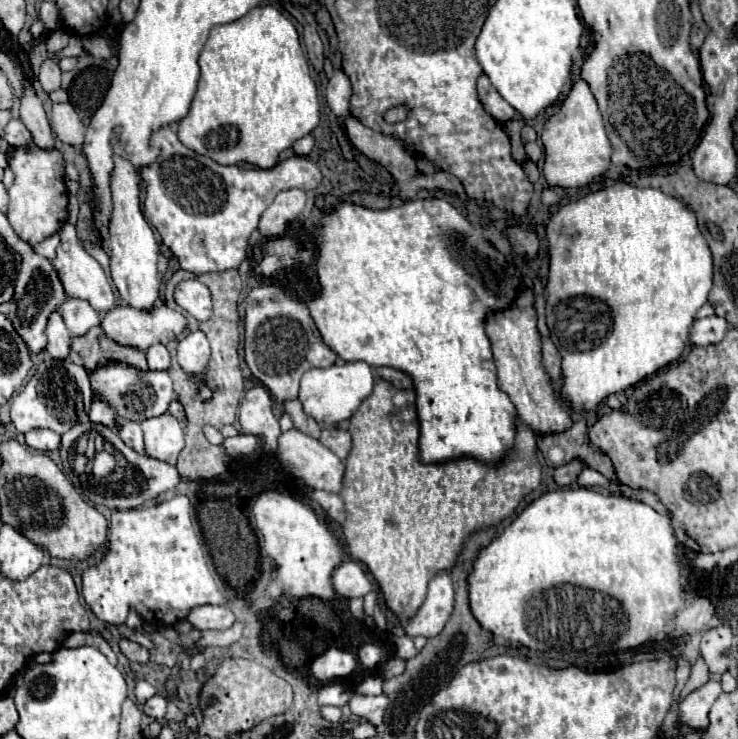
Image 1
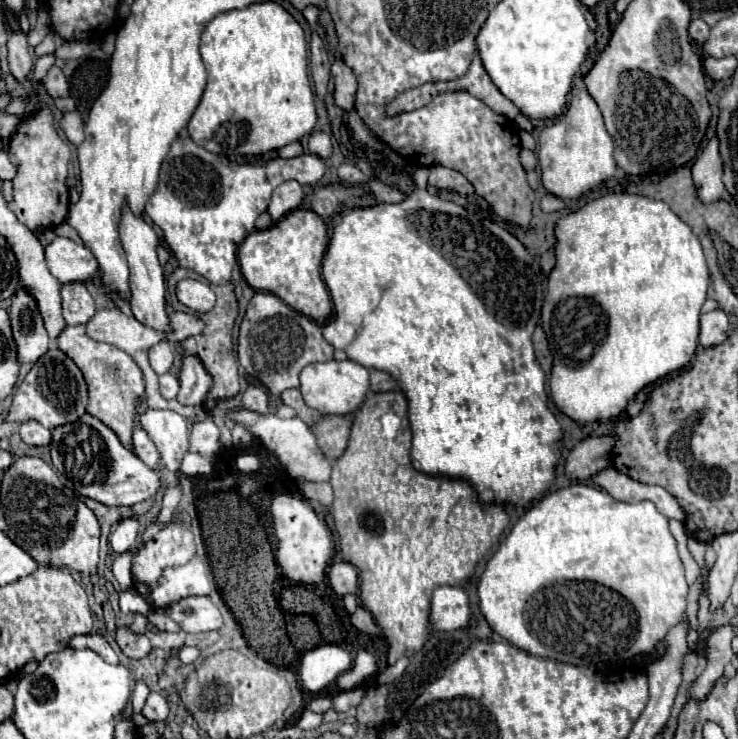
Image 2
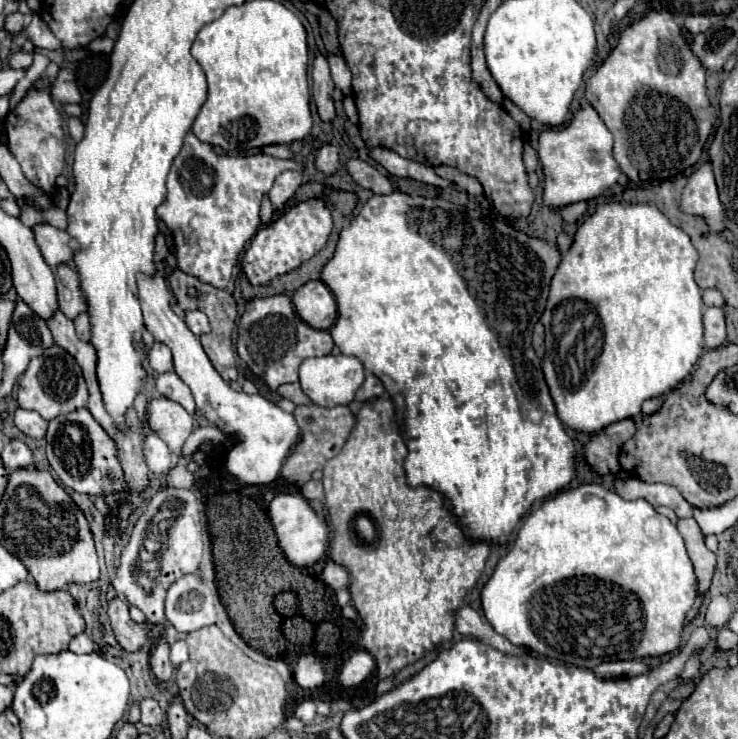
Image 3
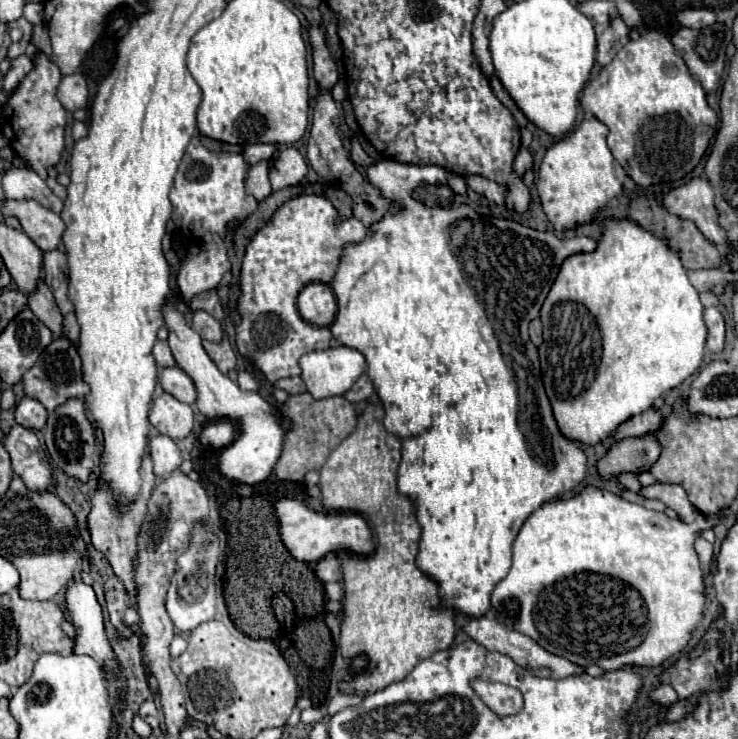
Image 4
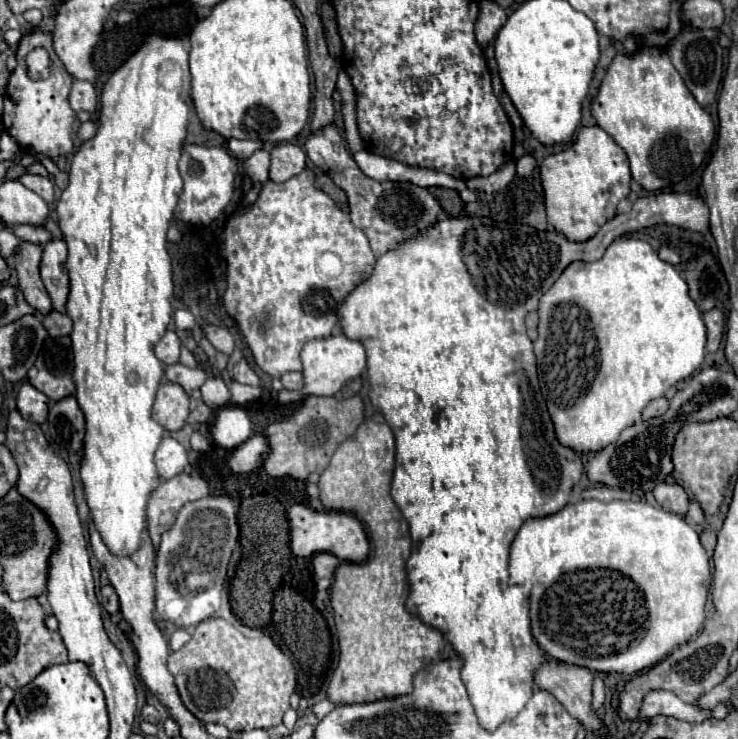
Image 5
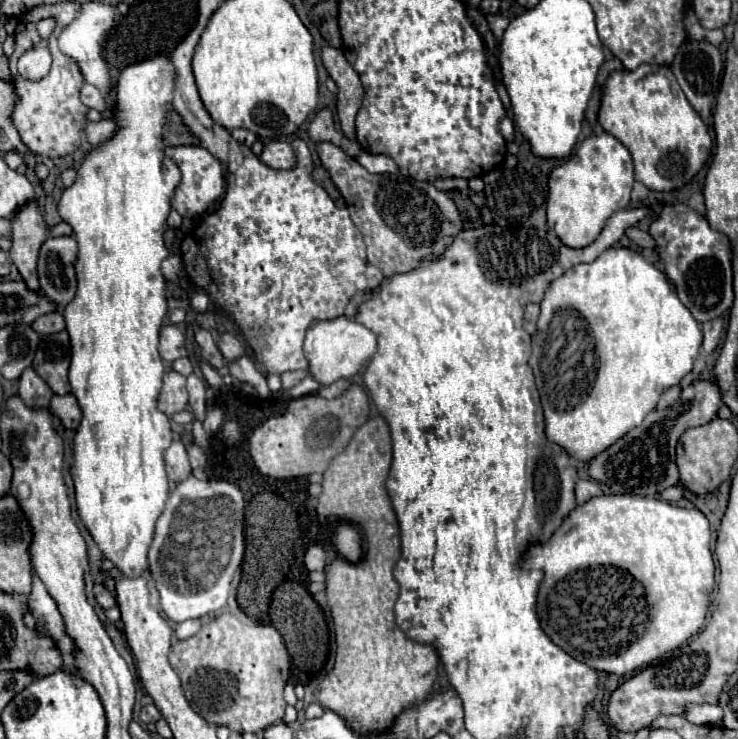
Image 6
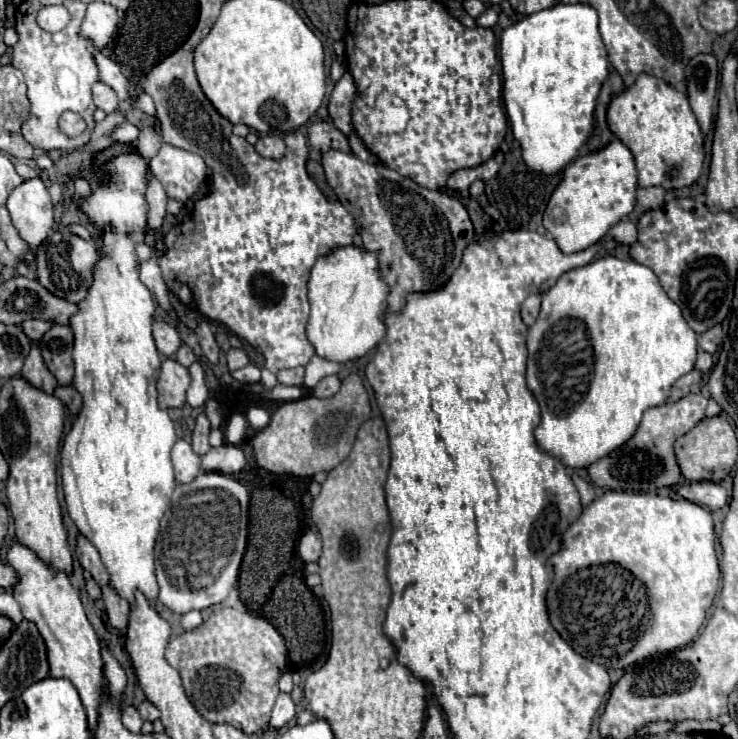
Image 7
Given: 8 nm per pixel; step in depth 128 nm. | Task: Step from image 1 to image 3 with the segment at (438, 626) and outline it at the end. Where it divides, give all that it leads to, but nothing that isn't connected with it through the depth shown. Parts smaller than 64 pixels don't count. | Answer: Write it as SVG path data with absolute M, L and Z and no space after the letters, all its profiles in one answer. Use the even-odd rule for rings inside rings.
M462 606L462 608L458 608L458 610L454 612L454 620L456 620L456 622L454 622L454 624L456 624L456 630L458 630L460 634L464 634L464 636L476 636L476 638L480 638L484 644L490 644L490 646L494 646L494 648L498 648L498 650L502 650L502 652L506 652L506 654L526 654L526 652L528 652L526 648L514 646L514 644L510 644L504 636L496 634L490 624L482 622L480 614L478 614L472 606Z

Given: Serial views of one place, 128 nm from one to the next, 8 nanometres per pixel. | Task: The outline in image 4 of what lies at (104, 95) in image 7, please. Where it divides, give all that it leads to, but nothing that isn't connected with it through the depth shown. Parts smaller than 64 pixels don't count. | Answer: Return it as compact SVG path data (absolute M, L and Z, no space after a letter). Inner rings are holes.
M82 74L62 76L62 82L56 88L56 98L70 112L74 112L76 108L84 108L88 102L88 88L84 76Z

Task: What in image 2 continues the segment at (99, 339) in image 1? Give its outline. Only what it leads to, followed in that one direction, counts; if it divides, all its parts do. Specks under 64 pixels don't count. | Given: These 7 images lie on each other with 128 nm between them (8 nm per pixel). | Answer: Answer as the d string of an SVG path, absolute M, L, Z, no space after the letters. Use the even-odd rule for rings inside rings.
M68 326L58 336L56 344L68 358L76 362L76 366L84 374L84 380L90 392L90 402L86 412L98 418L100 422L104 422L108 428L112 428L126 448L132 448L130 434L134 430L136 404L144 396L144 374L140 366L132 360L132 356L128 356L126 352L120 352L116 346L92 340L86 334L86 326Z

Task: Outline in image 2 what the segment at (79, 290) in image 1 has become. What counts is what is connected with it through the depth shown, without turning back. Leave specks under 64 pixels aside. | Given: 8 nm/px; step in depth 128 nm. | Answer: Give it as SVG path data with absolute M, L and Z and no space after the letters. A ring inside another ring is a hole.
M58 236L44 250L52 276L56 276L62 284L94 282L98 274L98 264L86 246Z

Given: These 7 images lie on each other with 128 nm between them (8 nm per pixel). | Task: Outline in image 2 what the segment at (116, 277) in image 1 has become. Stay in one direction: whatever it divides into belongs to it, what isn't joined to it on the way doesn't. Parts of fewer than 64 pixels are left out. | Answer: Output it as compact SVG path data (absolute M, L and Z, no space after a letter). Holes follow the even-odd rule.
M124 204L122 208L122 220L118 224L118 232L120 232L120 242L122 248L126 252L128 258L128 268L130 268L130 298L128 304L132 308L132 314L136 316L136 320L140 320L144 326L156 328L156 330L168 330L168 316L166 316L166 286L164 286L164 274L162 274L162 266L158 262L156 256L156 246L158 246L158 236L154 232L154 228L132 214L132 210L128 208L128 204Z

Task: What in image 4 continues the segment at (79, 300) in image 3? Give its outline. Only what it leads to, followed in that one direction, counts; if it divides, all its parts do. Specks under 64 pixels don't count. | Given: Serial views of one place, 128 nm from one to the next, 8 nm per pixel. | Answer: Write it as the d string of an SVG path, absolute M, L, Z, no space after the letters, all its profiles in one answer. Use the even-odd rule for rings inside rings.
M62 250L44 254L44 282L50 284L60 312L74 312L74 304L68 300L68 260Z

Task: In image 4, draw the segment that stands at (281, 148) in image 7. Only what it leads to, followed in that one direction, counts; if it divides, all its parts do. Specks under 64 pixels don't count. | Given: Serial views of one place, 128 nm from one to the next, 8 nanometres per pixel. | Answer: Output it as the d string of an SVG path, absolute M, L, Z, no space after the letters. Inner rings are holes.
M286 148L280 152L270 172L272 190L282 190L286 186L292 186L294 182L304 182L304 176L306 176L304 156L294 148Z

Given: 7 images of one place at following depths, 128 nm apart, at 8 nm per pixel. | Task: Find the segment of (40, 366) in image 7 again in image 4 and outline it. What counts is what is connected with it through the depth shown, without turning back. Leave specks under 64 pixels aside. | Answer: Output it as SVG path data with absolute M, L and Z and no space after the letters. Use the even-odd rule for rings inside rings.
M22 398L22 402L16 406L14 418L24 428L42 430L46 424L46 408L32 398Z

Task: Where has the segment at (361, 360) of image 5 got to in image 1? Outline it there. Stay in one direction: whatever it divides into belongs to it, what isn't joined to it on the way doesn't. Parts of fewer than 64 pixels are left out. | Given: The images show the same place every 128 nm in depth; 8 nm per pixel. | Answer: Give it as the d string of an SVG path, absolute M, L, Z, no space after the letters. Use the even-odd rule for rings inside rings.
M350 362L344 366L330 366L330 368L314 368L308 370L300 380L300 402L304 412L312 416L318 424L340 424L348 420L356 408L372 394L374 376L366 362Z

